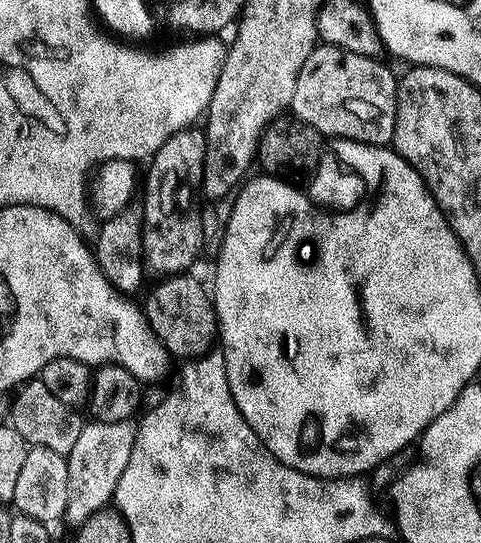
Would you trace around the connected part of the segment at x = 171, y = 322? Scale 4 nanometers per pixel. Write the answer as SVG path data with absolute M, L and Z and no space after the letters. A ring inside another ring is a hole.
M169 275L149 293L149 302L143 305L145 320L151 330L163 343L163 347L174 358L192 359L208 352L218 336L217 310L212 296L193 275ZM213 339L213 342L211 342Z

